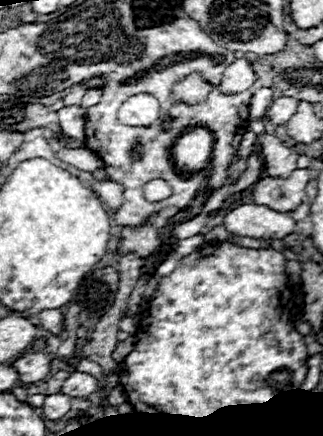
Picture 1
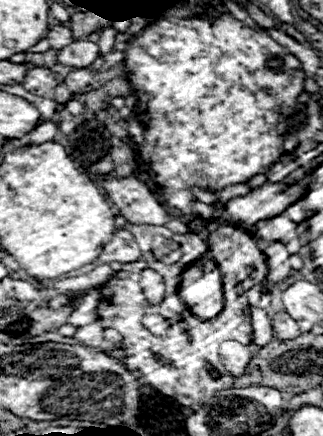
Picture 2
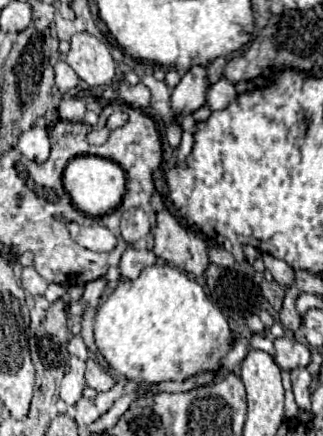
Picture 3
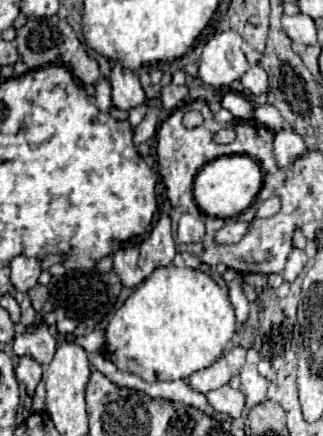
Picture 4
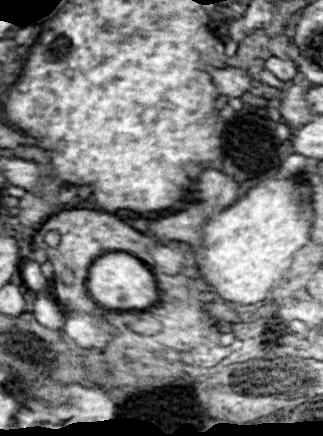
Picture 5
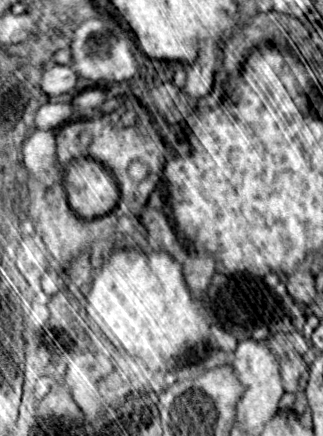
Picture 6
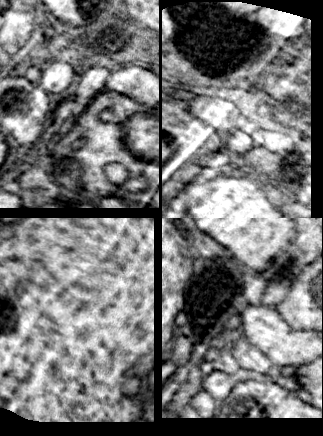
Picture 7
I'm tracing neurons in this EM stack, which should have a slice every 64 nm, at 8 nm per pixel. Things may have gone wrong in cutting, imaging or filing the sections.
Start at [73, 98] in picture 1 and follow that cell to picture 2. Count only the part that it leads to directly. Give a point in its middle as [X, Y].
[90, 334]

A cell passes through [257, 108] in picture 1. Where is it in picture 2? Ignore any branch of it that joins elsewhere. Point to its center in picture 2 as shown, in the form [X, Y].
[261, 322]

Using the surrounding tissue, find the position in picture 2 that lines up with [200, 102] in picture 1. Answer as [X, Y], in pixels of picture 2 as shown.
[207, 337]

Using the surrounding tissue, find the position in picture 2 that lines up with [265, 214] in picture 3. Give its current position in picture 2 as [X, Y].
[178, 107]

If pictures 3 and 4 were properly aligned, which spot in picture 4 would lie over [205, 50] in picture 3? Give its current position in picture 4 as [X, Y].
[114, 54]

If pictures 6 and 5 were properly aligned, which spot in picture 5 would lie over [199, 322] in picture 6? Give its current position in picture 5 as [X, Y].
[271, 190]

